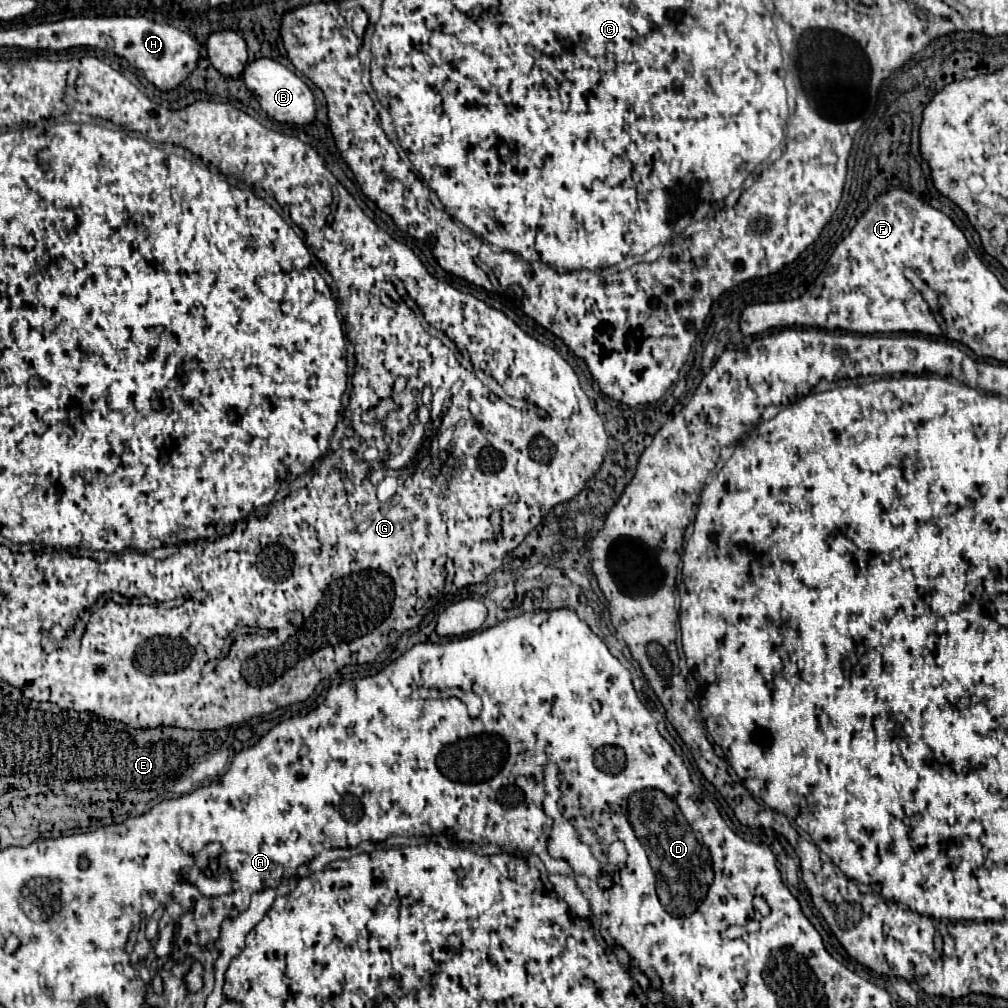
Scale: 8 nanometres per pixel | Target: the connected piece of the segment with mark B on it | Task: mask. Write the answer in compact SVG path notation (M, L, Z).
M271 58L255 60L245 68L243 82L253 92L253 96L261 104L261 108L273 120L283 122L283 124L291 124L291 126L303 126L303 124L311 124L315 120L317 110L315 110L315 100L313 100L311 90L307 88L307 84L299 76L295 76L283 64L279 64Z

